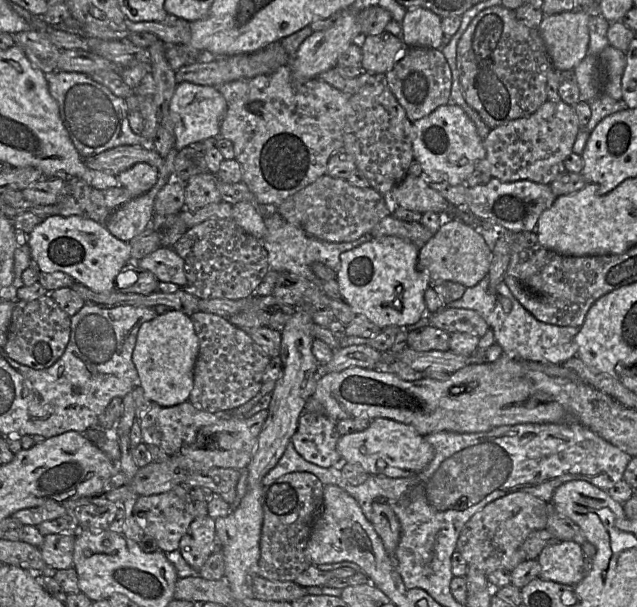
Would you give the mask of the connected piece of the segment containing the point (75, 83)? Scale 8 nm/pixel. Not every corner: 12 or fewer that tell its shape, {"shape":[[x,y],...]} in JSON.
{"shape":[[45,74],[86,159],[123,145],[153,149],[124,98],[90,75]]}

